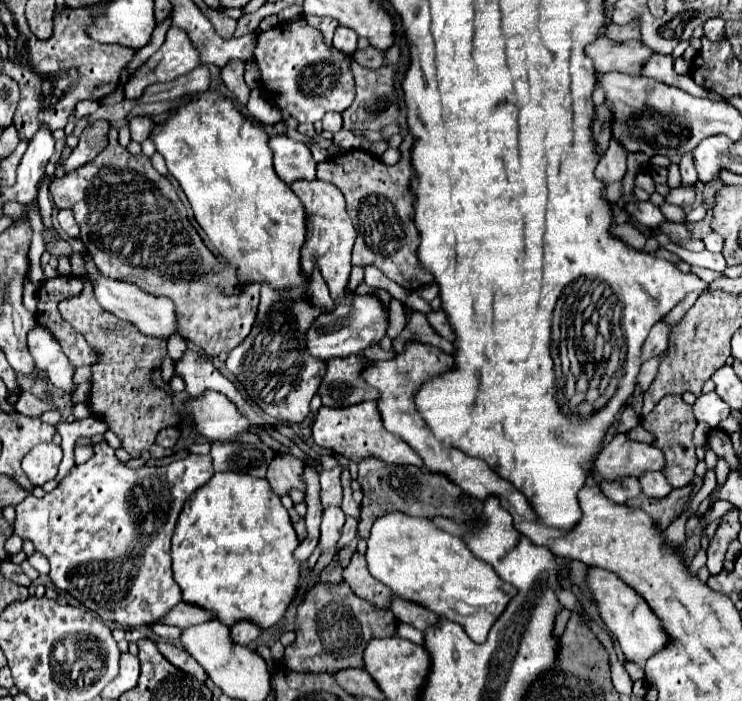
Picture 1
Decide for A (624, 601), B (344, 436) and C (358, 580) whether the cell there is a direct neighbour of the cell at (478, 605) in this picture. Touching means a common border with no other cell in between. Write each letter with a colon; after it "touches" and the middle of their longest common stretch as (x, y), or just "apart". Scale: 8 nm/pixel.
A: apart
B: apart
C: touches (376, 578)

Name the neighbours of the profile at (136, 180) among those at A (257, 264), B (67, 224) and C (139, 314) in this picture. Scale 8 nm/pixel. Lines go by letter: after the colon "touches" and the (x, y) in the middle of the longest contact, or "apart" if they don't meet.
A: touches (235, 278)
B: touches (74, 219)
C: touches (136, 285)

